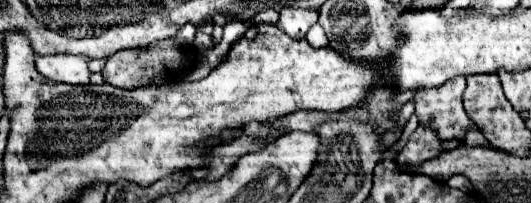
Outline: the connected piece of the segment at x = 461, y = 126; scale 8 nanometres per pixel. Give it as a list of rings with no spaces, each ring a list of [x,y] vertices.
[[[463,78],[459,82],[451,80],[451,84],[461,84],[461,88],[431,88],[431,90],[417,90],[413,96],[415,114],[419,124],[431,126],[441,140],[463,140],[471,128],[481,130],[463,110],[461,96],[463,96]]]

